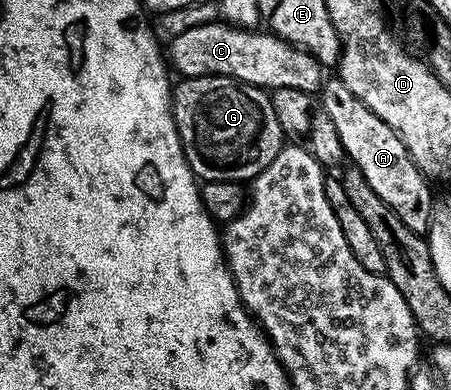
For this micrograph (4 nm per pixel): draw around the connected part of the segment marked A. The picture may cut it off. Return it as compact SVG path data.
M338 79L325 80L318 96L326 115L334 119L345 158L366 175L366 183L370 183L371 189L381 197L386 207L390 207L390 211L394 211L394 215L398 215L398 219L402 219L402 223L406 223L406 227L410 227L410 231L427 234L432 225L433 186L414 163L410 151L406 151L406 143L398 139L394 127L382 123L382 119L378 119L378 115L374 115L358 95L354 95L354 91Z

